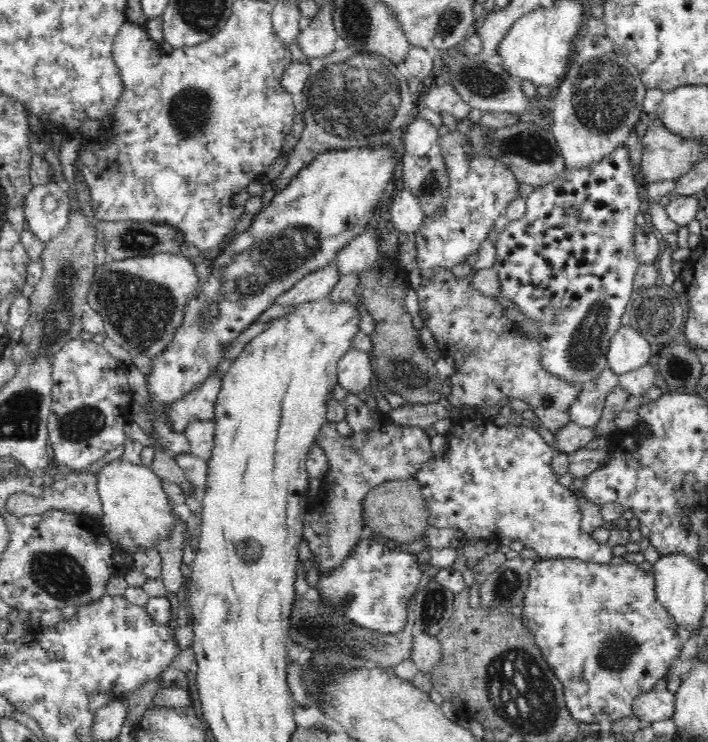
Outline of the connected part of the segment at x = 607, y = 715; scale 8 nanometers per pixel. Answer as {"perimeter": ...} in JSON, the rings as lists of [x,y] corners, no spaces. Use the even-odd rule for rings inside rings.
{"perimeter":[[[618,556],[609,564],[580,561],[578,558],[539,560],[531,571],[524,596],[522,619],[536,635],[548,665],[564,683],[564,698],[577,722],[614,722],[633,714],[634,699],[663,685],[672,663],[682,650],[678,623],[656,594],[653,570]]]}

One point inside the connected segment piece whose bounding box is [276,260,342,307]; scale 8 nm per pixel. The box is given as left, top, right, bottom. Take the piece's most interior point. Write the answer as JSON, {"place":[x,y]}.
{"place":[319,283]}

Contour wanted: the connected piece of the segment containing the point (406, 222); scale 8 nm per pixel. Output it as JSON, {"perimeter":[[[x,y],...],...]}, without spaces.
{"perimeter":[[[404,186],[402,190],[393,191],[391,204],[391,222],[393,230],[405,237],[409,233],[415,233],[422,226],[425,218],[422,201],[418,199],[416,191],[412,187]]]}

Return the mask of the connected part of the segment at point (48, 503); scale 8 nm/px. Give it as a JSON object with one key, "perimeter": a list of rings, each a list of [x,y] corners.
{"perimeter":[[[77,472],[64,476],[62,480],[56,480],[52,486],[46,486],[43,489],[41,498],[28,497],[26,494],[18,494],[9,499],[7,509],[15,515],[25,514],[44,514],[50,510],[59,512],[67,512],[68,514],[76,514],[85,519],[89,519],[92,515],[103,513],[103,503],[98,496],[98,474],[86,474]]]}

